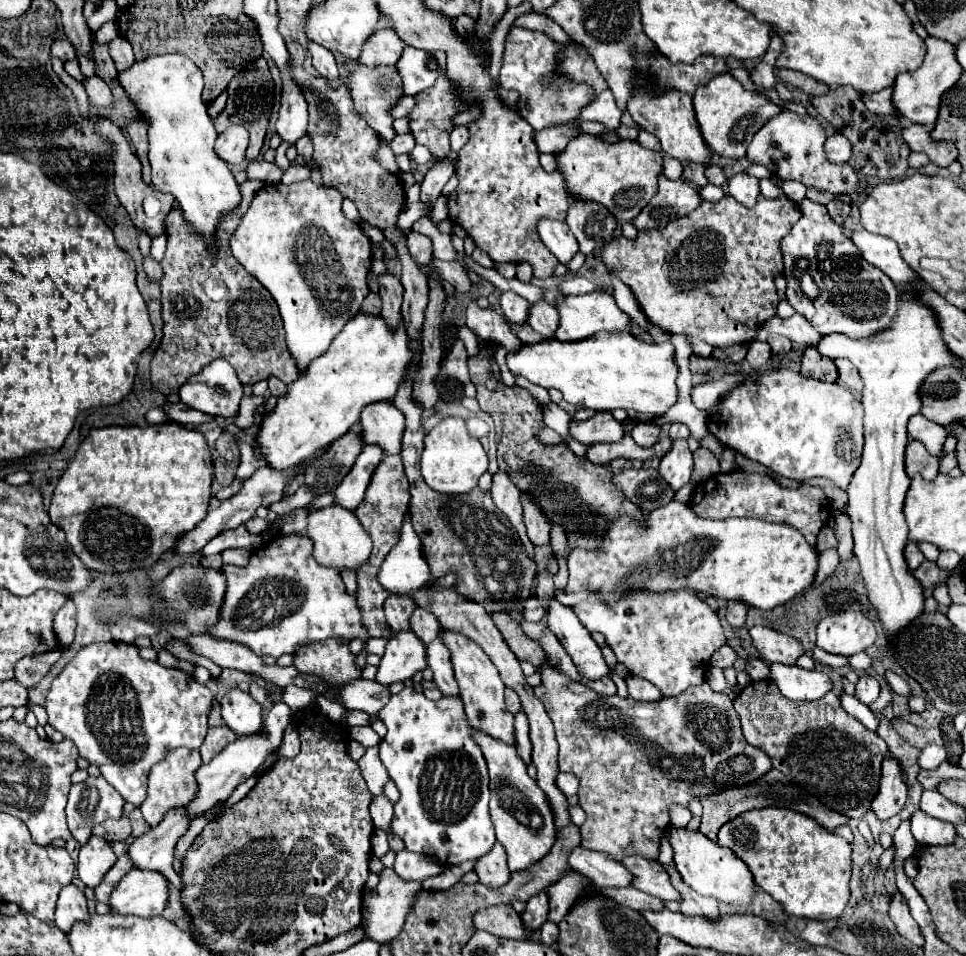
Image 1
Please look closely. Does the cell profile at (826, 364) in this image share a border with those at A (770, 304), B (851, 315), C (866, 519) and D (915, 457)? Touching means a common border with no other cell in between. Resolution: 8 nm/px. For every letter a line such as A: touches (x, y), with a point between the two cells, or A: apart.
A: apart
B: apart
C: touches (823, 354)
D: apart

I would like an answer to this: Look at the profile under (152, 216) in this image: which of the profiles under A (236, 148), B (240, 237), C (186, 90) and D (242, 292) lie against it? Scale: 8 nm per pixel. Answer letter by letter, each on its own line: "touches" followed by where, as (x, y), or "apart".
A: apart
B: apart
C: touches (165, 193)
D: touches (165, 220)

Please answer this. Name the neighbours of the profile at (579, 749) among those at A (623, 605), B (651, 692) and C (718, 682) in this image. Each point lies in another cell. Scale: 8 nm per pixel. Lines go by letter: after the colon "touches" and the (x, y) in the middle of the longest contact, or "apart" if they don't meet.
A: touches (684, 690)
B: touches (645, 701)
C: touches (713, 688)

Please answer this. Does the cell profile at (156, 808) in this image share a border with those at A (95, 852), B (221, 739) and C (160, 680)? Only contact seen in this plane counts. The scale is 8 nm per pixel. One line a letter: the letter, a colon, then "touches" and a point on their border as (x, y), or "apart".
A: apart
B: touches (200, 756)
C: touches (159, 762)

